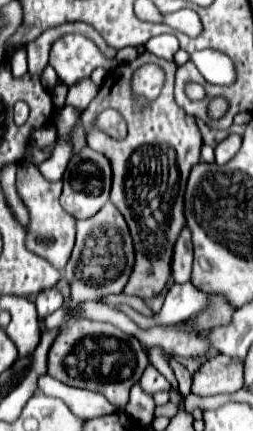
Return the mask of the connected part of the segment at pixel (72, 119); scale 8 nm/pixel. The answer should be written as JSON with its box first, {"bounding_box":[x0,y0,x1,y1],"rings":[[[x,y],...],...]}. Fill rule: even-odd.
{"bounding_box":[57,107,79,137],"rings":[[[65,107],[65,109],[61,109],[61,121],[57,123],[57,133],[59,133],[59,137],[67,135],[67,131],[69,131],[77,121],[79,121],[79,113],[77,113],[77,109],[73,109],[73,107]]]}

